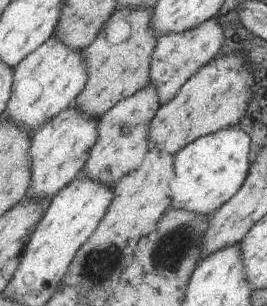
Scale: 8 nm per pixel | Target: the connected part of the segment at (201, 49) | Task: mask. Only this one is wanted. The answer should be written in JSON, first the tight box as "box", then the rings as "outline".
{"box":[151,18,225,105],"outline":[[[215,18],[185,33],[169,33],[160,36],[155,49],[154,62],[151,63],[151,82],[158,88],[161,104],[165,105],[179,93],[179,90],[215,57],[221,54],[225,35],[223,27]]]}

